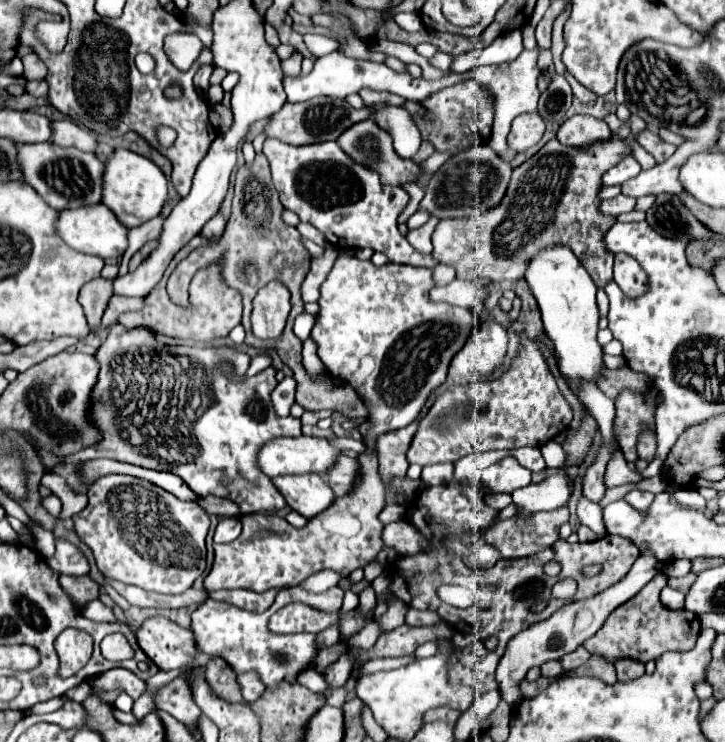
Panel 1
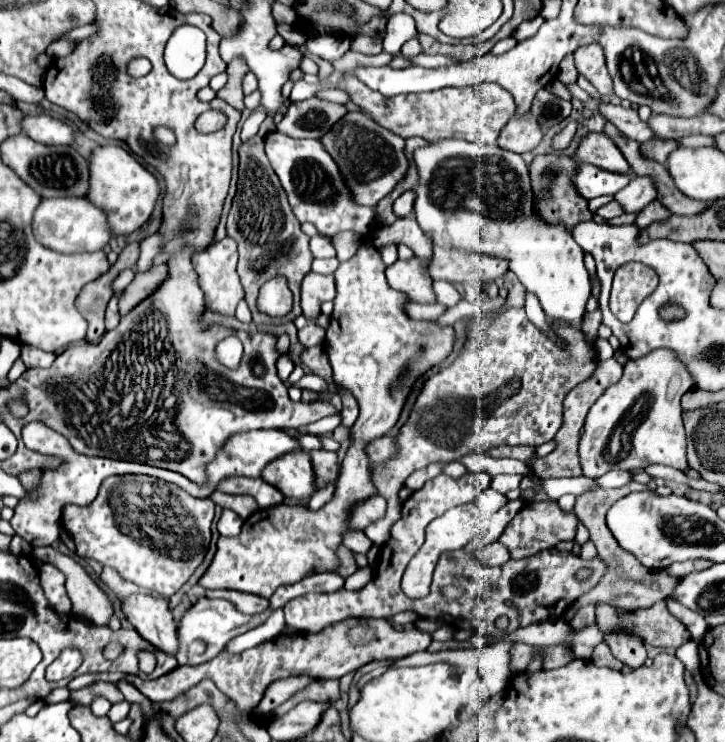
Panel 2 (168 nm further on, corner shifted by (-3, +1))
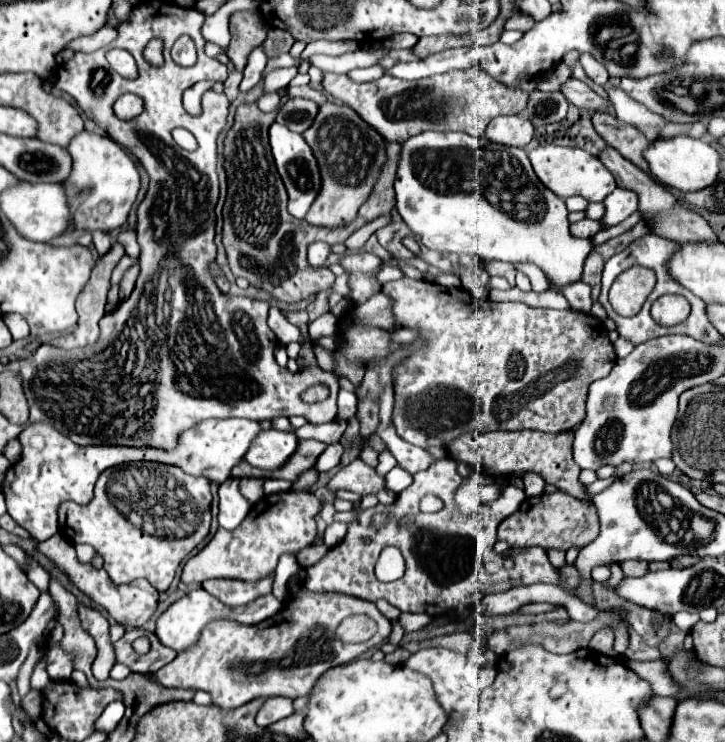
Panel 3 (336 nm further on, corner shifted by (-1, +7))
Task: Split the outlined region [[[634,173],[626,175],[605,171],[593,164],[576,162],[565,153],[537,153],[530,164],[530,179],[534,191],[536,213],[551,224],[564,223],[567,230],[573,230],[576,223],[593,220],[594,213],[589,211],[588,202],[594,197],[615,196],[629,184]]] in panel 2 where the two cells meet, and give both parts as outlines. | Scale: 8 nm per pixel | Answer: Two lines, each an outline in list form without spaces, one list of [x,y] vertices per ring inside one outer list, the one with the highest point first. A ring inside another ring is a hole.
[[[537,153],[530,164],[530,179],[534,191],[536,213],[551,224],[564,223],[567,230],[573,230],[576,223],[593,220],[588,201],[580,198],[570,179],[574,175],[576,160],[565,153]]]
[[[576,162],[570,182],[573,182],[580,198],[589,202],[594,197],[615,196],[633,177],[634,173],[614,174],[593,164]]]

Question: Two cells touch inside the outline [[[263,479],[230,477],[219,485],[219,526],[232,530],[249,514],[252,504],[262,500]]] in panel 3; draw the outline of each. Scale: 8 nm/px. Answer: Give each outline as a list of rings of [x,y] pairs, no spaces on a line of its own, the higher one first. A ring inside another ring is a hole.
[[[231,476],[219,485],[218,523],[226,530],[238,527],[247,517],[252,506],[239,492],[239,484],[240,480]]]
[[[242,478],[240,479],[239,492],[250,504],[257,503],[265,496],[263,482],[264,480],[260,478]]]

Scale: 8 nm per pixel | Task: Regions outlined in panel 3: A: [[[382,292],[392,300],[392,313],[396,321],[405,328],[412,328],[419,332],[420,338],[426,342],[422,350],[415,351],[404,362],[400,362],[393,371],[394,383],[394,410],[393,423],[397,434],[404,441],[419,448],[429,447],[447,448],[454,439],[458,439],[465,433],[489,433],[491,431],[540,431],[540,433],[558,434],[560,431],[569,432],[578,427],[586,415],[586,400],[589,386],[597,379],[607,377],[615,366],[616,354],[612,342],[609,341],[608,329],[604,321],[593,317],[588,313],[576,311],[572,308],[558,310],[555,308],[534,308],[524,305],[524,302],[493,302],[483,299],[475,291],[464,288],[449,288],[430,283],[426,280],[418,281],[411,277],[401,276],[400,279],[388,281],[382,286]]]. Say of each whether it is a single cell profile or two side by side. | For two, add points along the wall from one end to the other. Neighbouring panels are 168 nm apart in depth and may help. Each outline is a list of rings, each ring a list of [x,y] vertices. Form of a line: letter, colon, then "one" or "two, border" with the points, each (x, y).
A: one

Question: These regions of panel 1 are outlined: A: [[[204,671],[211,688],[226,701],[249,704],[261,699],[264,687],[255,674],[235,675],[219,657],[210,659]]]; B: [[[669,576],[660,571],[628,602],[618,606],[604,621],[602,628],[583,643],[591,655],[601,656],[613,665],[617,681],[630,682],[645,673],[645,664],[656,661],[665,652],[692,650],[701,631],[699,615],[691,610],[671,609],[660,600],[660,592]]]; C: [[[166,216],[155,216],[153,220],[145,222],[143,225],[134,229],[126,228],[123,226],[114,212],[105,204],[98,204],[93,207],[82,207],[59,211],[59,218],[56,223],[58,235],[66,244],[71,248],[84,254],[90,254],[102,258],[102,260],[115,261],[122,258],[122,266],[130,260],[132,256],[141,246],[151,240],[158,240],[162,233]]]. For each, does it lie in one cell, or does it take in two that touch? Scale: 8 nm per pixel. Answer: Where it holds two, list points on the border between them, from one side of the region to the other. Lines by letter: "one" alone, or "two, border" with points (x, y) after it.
A: two, border (237, 675), (236, 681), (239, 684), (240, 692), (245, 702)
B: two, border (612, 664), (618, 659), (630, 658), (644, 665)
C: two, border (129, 229), (128, 247), (123, 255)

